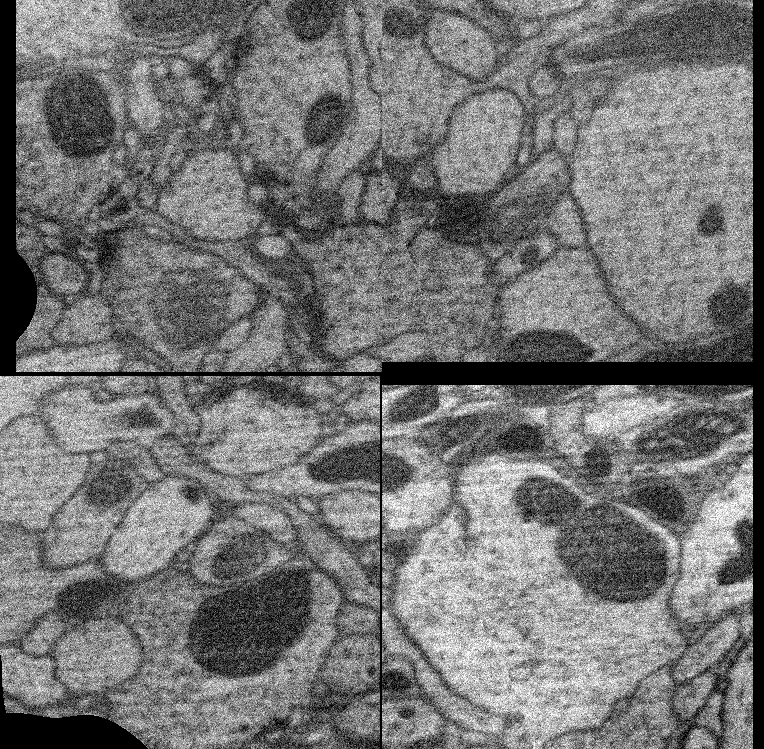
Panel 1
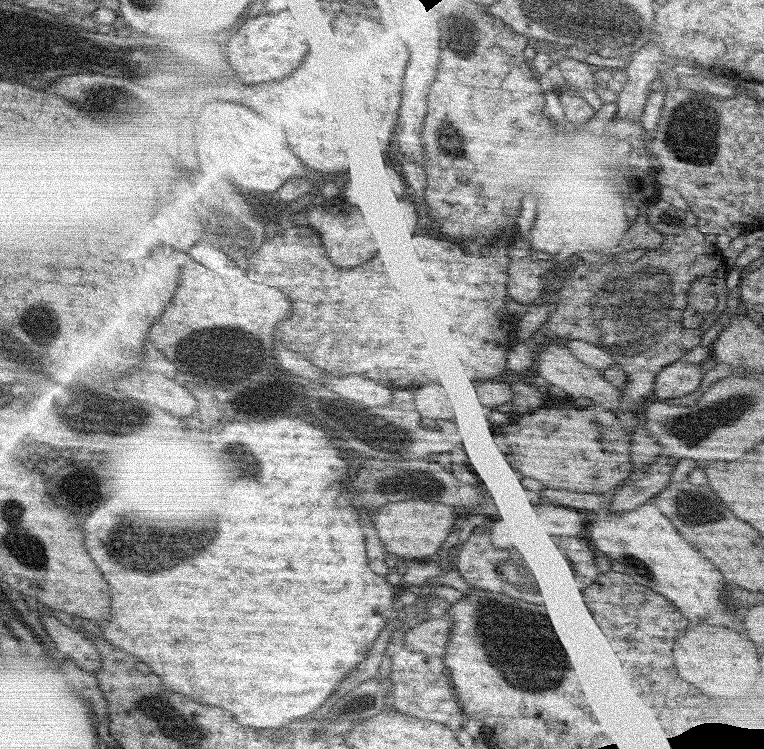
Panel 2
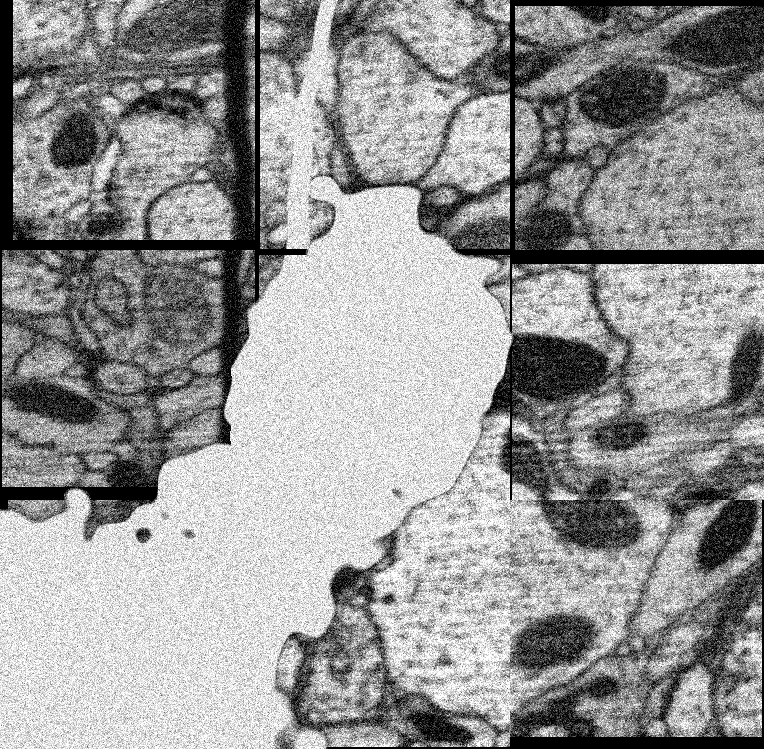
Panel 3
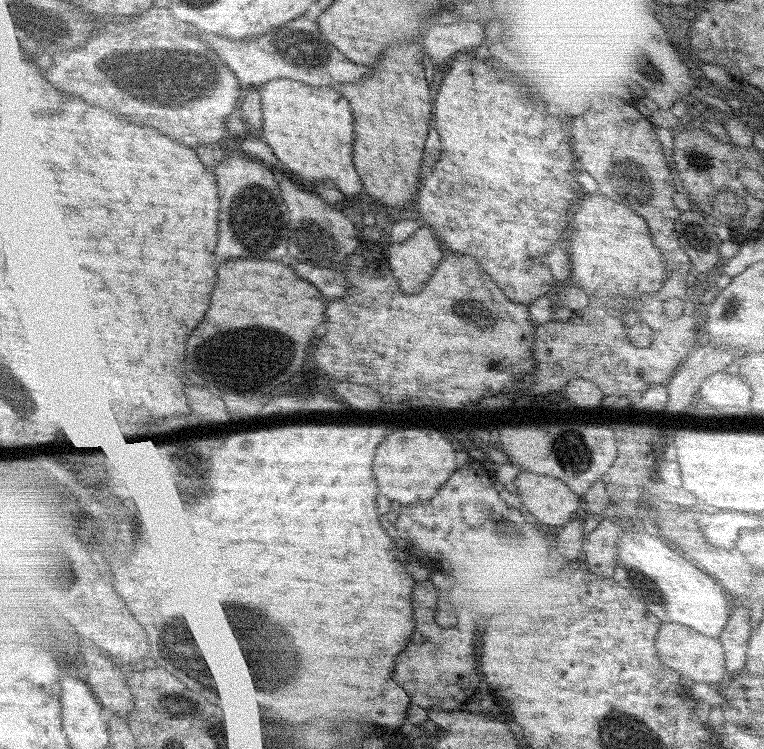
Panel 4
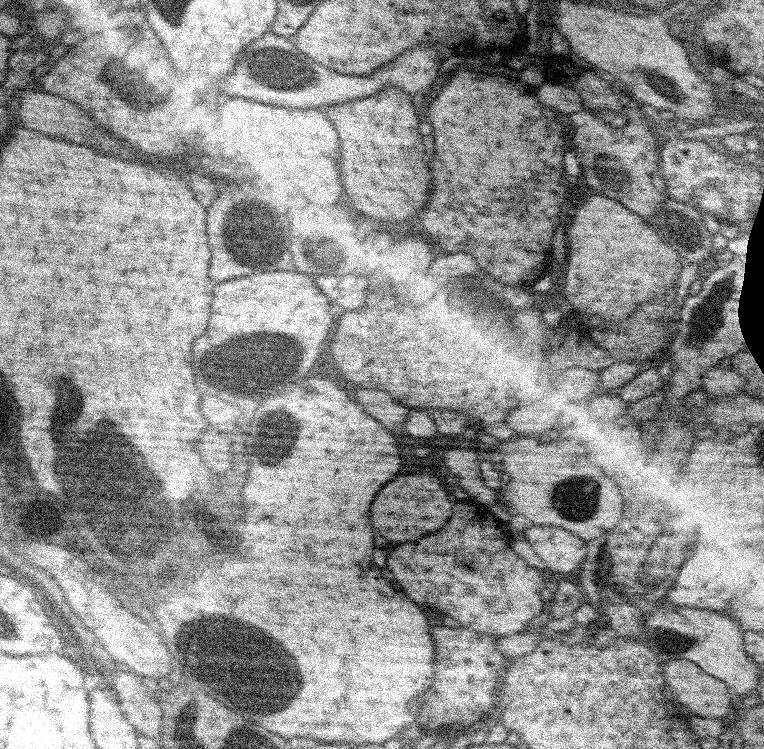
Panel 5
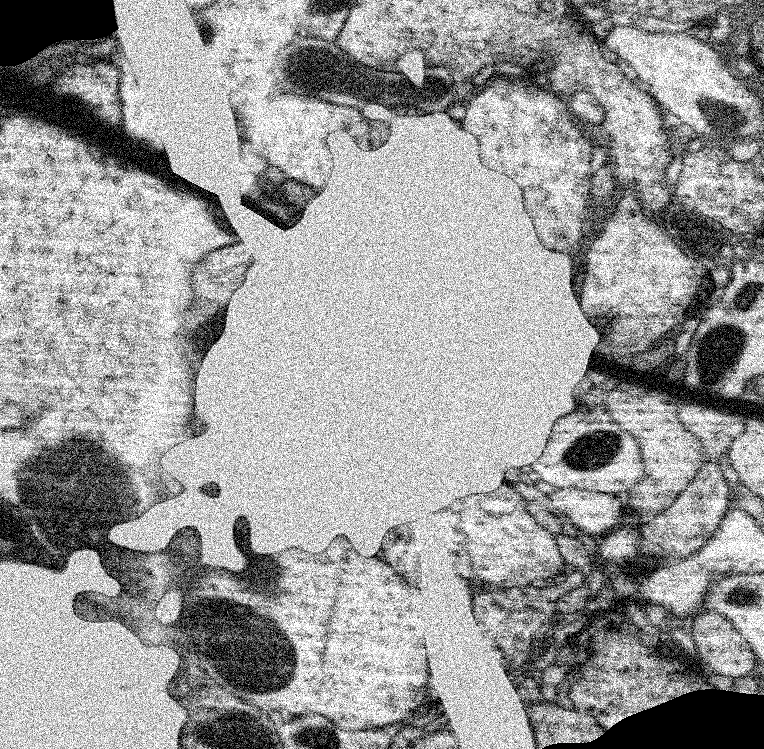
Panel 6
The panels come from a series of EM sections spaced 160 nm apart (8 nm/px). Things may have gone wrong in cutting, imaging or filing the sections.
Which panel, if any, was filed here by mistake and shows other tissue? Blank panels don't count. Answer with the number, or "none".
none

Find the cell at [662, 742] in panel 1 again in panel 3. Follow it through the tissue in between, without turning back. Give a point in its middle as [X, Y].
[587, 723]

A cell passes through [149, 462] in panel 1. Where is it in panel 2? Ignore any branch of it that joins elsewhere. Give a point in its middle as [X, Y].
[639, 493]

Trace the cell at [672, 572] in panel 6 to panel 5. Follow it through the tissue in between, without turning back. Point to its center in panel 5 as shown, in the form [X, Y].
[706, 581]

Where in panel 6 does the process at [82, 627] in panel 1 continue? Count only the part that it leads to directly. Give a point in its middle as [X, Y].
[716, 641]

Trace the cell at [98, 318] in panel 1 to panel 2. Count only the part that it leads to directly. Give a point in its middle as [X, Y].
[741, 344]

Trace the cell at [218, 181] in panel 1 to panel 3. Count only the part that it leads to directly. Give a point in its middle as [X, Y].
[189, 227]

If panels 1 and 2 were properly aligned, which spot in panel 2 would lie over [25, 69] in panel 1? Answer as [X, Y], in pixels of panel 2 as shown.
[746, 79]

